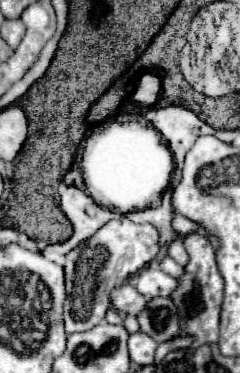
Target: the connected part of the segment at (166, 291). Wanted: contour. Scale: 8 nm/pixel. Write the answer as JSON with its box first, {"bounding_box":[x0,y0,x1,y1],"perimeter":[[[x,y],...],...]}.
{"bounding_box":[136,267,178,297],"perimeter":[[[146,267],[138,275],[136,289],[146,297],[170,297],[178,289],[178,281],[158,267]]]}

